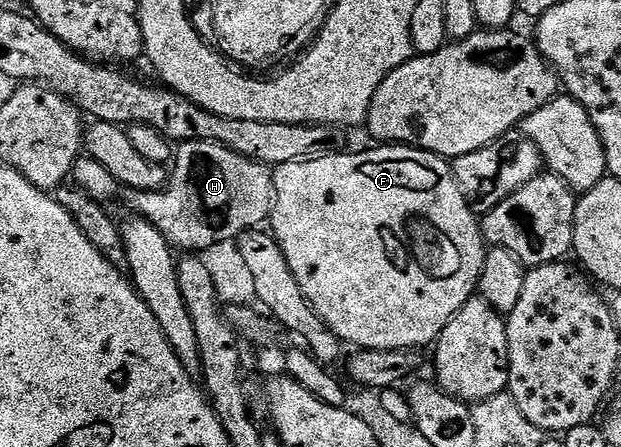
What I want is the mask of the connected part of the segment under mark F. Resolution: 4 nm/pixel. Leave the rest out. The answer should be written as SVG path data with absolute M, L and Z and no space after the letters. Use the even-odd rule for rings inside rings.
M383 143L375 148L379 149L367 149L364 153L355 153L356 151L334 153L312 161L294 161L278 166L273 173L275 200L269 218L269 229L278 241L289 263L289 271L293 271L301 291L307 297L307 302L317 311L319 318L339 336L340 341L360 349L419 351L422 350L422 345L430 346L438 341L439 332L447 326L449 319L453 319L453 315L466 301L472 300L483 270L485 256L483 230L480 218L471 210L471 204L467 202L465 195L461 195L461 187L457 187L455 170L449 164L448 158L438 157L435 153L416 149L410 145Z

